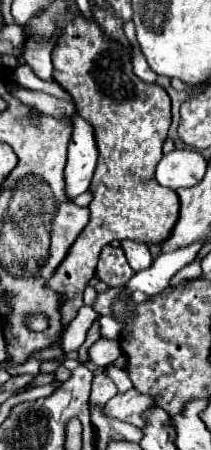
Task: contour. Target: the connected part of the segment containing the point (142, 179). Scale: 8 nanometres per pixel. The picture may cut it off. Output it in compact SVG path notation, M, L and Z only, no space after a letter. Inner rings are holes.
M74 18L66 24L54 52L54 80L74 98L76 110L82 118L86 118L94 126L96 146L98 146L98 166L90 184L90 190L94 192L94 200L90 202L90 222L82 230L82 234L76 238L72 248L68 250L64 262L58 266L56 274L46 282L48 288L62 294L62 322L68 324L78 310L84 306L82 294L88 284L88 280L94 276L94 264L98 262L98 252L110 244L112 240L134 240L144 244L162 244L170 238L174 224L180 216L180 198L174 190L162 188L154 180L154 168L156 162L162 158L162 142L170 128L170 98L166 90L162 90L156 84L144 84L138 76L132 72L132 62L128 52L112 40L106 40L106 36L100 32L100 28L94 24L94 20Z

